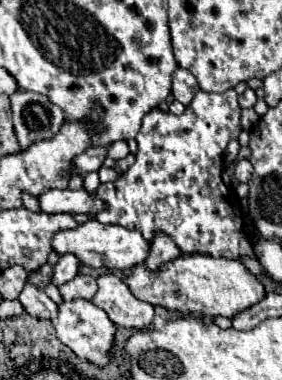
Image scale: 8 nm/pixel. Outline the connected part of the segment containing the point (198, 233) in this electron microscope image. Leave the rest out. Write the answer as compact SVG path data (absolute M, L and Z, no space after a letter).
M226 90L222 94L198 92L192 104L184 110L184 114L176 116L172 112L162 112L160 108L150 110L142 120L142 128L136 136L138 152L136 162L118 178L116 182L100 184L94 192L100 200L106 202L106 210L96 214L98 222L120 224L126 228L136 228L142 232L146 240L154 236L154 232L162 230L172 236L180 252L184 254L208 254L214 258L238 258L238 256L254 256L250 238L244 230L244 220L240 214L240 202L236 196L228 196L230 190L222 182L222 156L230 140L236 140L242 132L240 124L240 106L234 90Z

